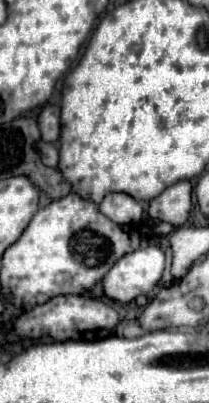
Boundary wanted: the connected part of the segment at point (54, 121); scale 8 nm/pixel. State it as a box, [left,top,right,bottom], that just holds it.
[39,106,59,142]

